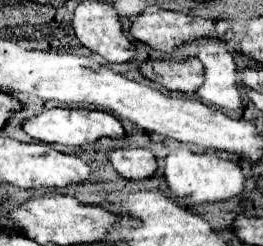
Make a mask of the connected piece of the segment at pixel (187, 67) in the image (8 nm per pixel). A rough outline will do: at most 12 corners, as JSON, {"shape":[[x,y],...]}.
{"shape":[[197,58],[147,60],[139,72],[171,92],[203,84]]}

